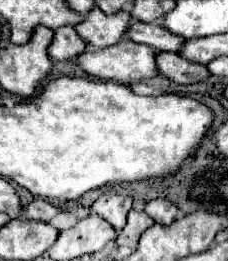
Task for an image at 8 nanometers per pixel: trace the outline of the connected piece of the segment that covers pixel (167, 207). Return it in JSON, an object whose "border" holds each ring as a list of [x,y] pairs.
{"border":[[[151,200],[147,206],[145,206],[145,212],[155,220],[155,222],[159,222],[159,224],[163,224],[163,226],[167,226],[167,224],[171,224],[177,216],[179,216],[179,210],[177,210],[177,206],[173,204],[173,202],[169,202],[169,200]]]}

